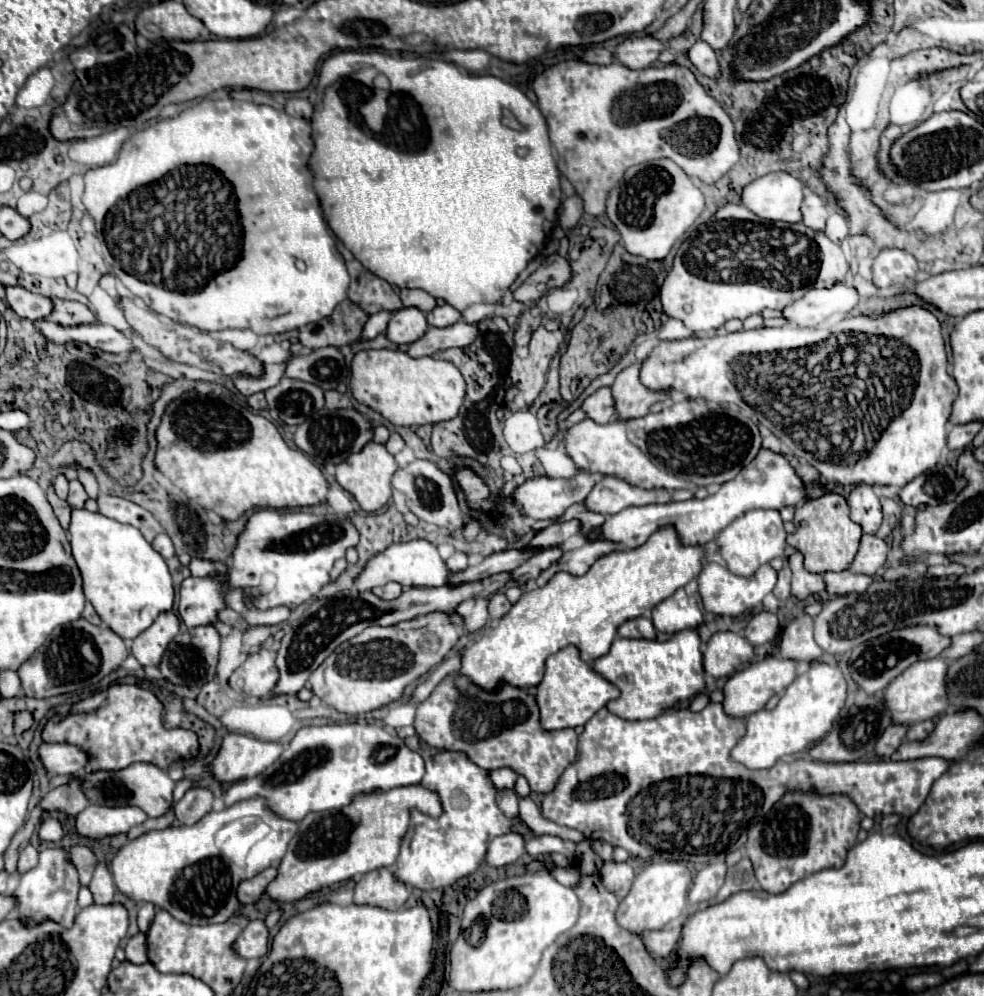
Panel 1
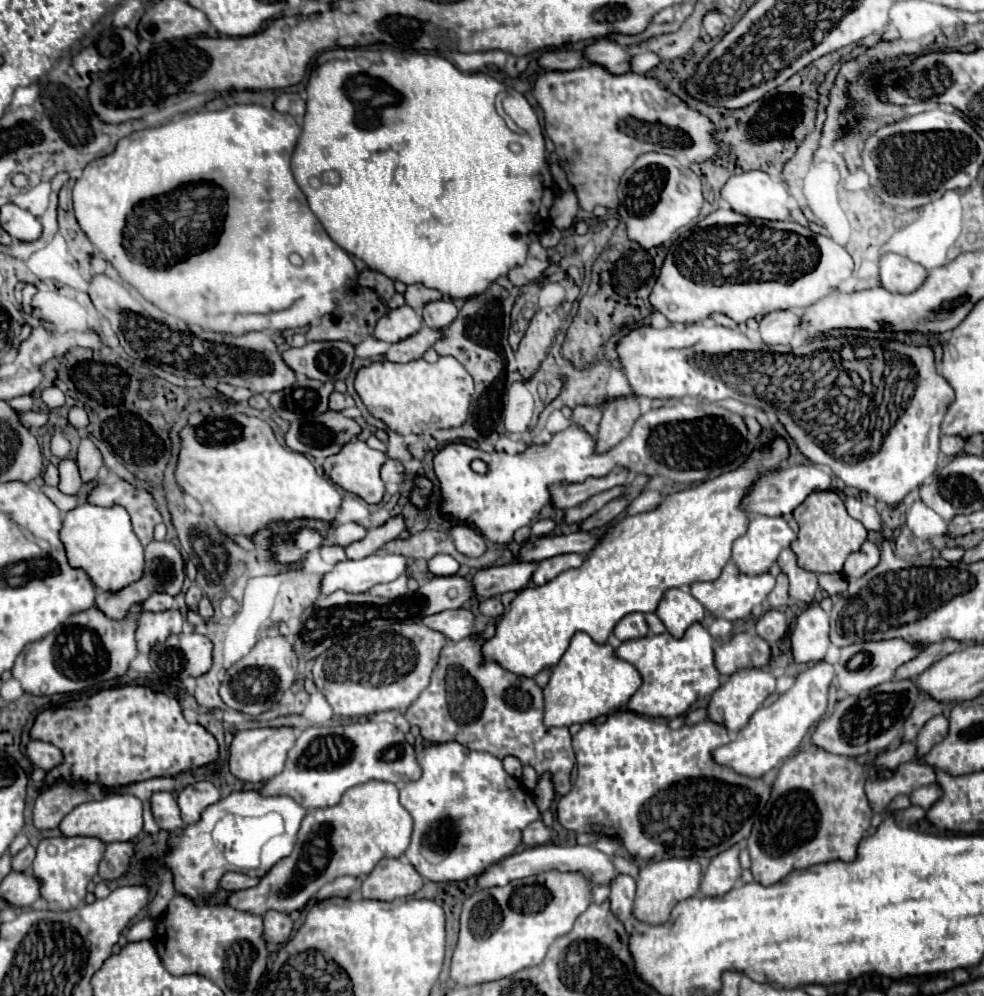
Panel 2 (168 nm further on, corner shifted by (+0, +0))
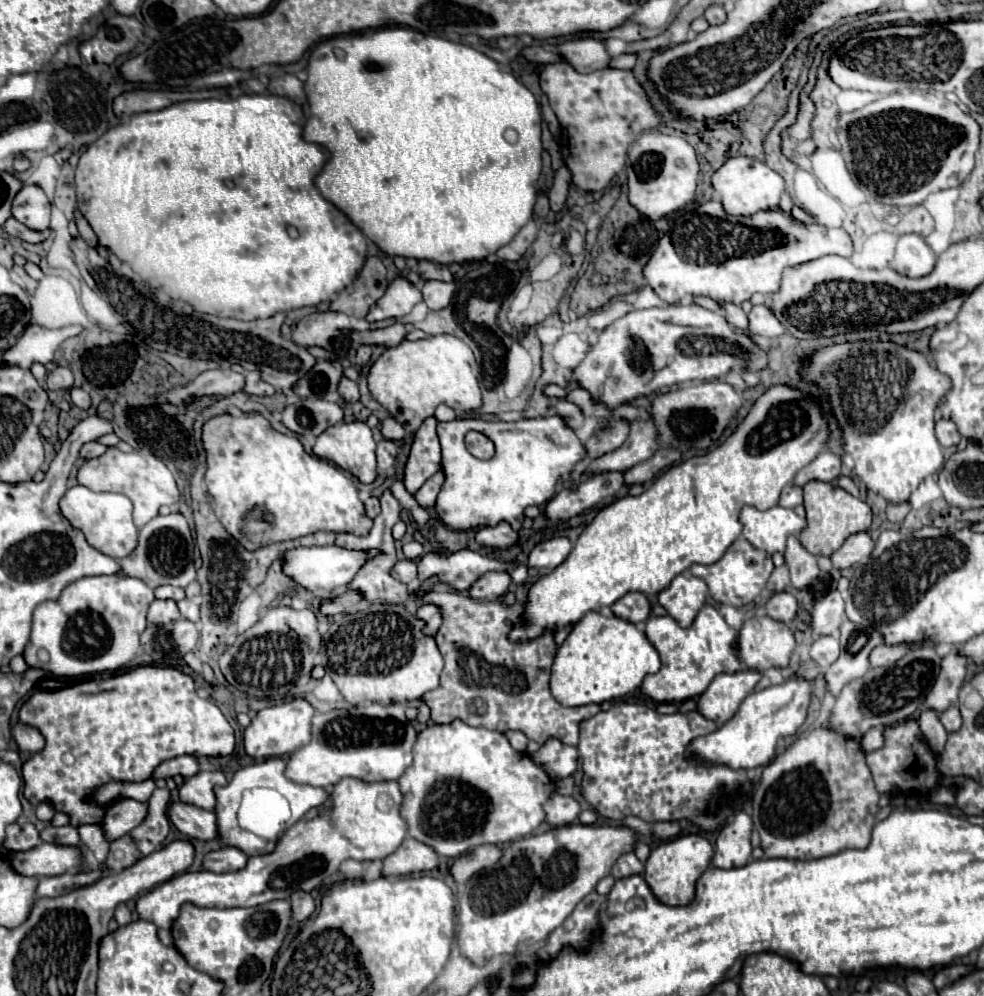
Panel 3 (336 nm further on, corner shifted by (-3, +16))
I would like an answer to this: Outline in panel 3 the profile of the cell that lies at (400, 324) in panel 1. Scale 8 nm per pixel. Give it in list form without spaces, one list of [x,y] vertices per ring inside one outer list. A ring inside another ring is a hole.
[[[396,276],[388,284],[382,300],[378,300],[374,308],[370,308],[370,312],[366,314],[366,320],[376,322],[376,320],[406,316],[420,300],[422,300],[422,292],[414,284],[410,284],[406,278]]]

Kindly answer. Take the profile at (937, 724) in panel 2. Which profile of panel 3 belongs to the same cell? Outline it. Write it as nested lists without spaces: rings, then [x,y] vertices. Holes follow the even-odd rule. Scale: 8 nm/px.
[[[950,706],[942,716],[940,716],[946,732],[958,732],[958,728],[962,726],[962,716],[960,716],[960,710],[958,706]]]

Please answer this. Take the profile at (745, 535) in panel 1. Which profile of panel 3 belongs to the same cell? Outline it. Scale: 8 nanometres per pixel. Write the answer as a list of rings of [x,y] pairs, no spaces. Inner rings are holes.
[[[744,506],[742,510],[742,536],[758,550],[768,554],[784,552],[788,536],[796,536],[806,528],[806,520],[794,510],[774,506],[770,510],[756,510],[754,506]]]

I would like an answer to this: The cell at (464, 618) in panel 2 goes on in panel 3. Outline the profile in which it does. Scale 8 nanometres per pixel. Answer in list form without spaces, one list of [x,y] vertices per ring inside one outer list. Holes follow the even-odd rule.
[[[426,604],[426,606],[420,606],[420,608],[418,608],[416,616],[418,616],[420,620],[424,620],[424,624],[426,624],[426,632],[430,632],[432,636],[436,636],[438,628],[440,628],[440,624],[442,624],[440,610],[438,610],[436,606],[432,606],[432,604]]]

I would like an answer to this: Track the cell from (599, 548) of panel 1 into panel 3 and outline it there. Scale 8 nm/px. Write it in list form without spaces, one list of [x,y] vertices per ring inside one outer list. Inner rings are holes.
[[[564,536],[550,538],[550,540],[544,540],[534,546],[534,550],[530,552],[528,564],[536,570],[542,570],[542,568],[554,570],[556,566],[560,566],[566,560],[570,550],[572,550],[572,544],[568,538],[564,538]]]

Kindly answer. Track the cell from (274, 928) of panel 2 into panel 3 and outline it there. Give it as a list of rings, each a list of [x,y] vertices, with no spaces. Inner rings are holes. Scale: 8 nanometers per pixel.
[[[294,892],[290,896],[290,904],[292,904],[292,916],[298,922],[306,920],[314,912],[314,908],[316,908],[314,898],[310,896],[310,892]]]

